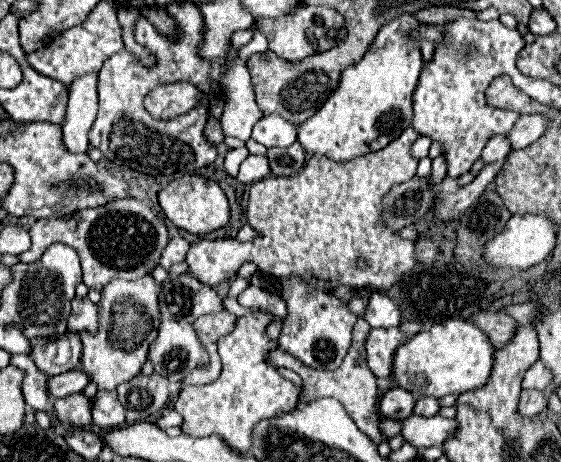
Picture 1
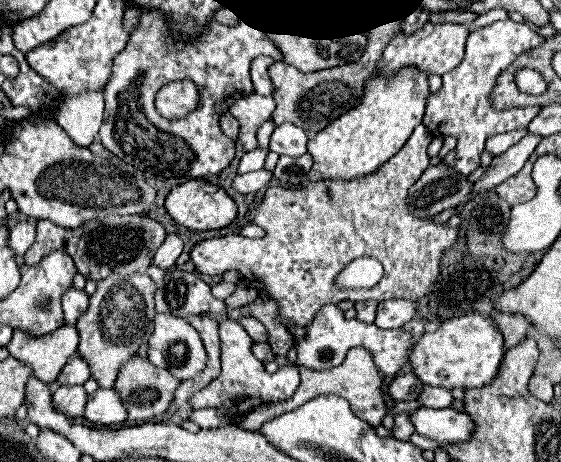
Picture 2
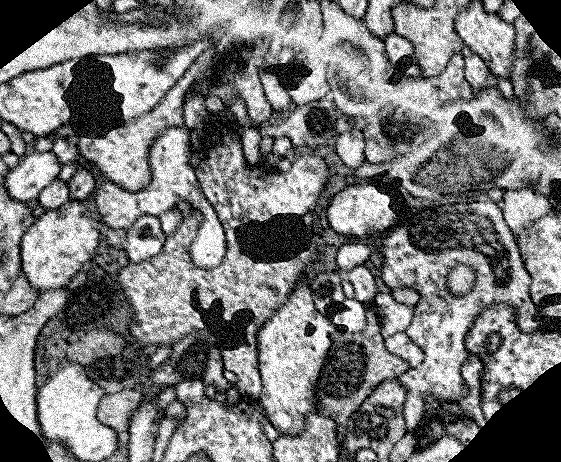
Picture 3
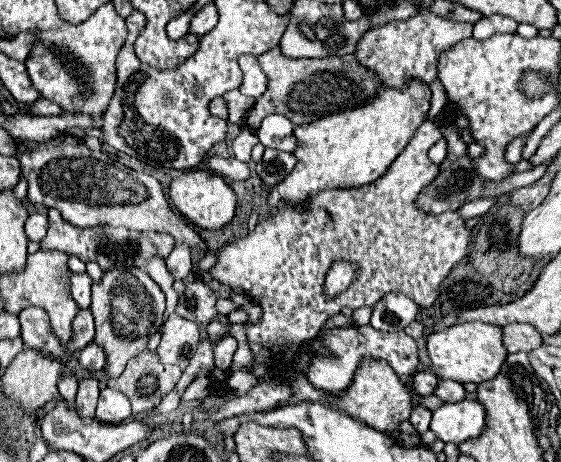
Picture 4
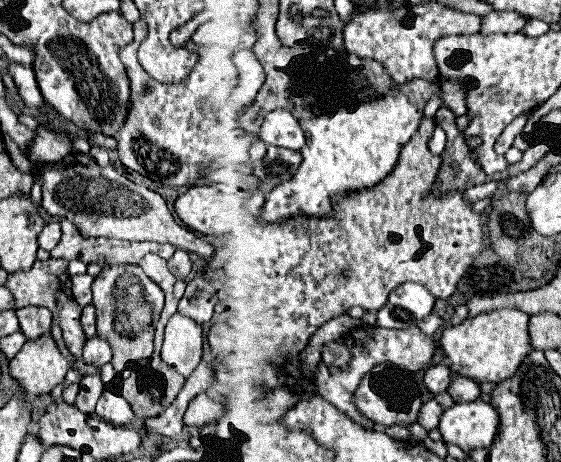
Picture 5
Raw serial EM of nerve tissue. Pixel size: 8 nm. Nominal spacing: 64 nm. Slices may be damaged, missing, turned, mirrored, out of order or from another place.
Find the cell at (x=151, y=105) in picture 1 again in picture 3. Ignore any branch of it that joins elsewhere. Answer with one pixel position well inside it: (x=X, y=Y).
(x=461, y=278)

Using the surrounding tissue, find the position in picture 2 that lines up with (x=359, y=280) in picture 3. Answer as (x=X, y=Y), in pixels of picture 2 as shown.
(x=257, y=162)

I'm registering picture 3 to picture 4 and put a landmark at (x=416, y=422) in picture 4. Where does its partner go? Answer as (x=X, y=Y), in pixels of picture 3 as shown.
(x=66, y=150)

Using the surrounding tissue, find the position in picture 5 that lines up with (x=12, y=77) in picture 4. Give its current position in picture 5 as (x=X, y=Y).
(x=23, y=83)

